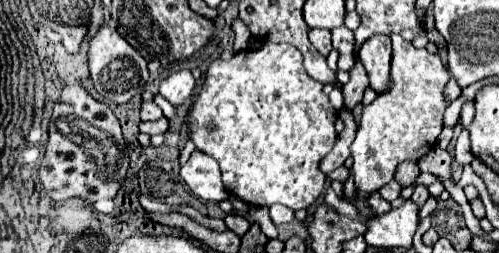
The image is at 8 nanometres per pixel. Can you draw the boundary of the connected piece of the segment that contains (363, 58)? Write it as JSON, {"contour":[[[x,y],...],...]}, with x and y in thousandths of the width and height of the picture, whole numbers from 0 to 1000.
{"contour":[[[754,134],[741,158],[733,158],[721,198],[717,198],[717,237],[729,253],[737,308],[741,308],[741,348],[754,364],[774,364],[782,316],[782,213],[786,213],[786,174],[778,134]]]}

